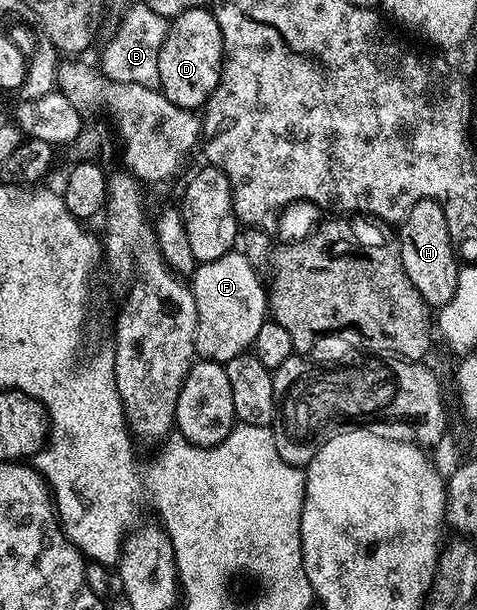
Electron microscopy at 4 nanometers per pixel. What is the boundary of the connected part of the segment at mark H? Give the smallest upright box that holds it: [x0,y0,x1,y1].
[399,200,459,310]

